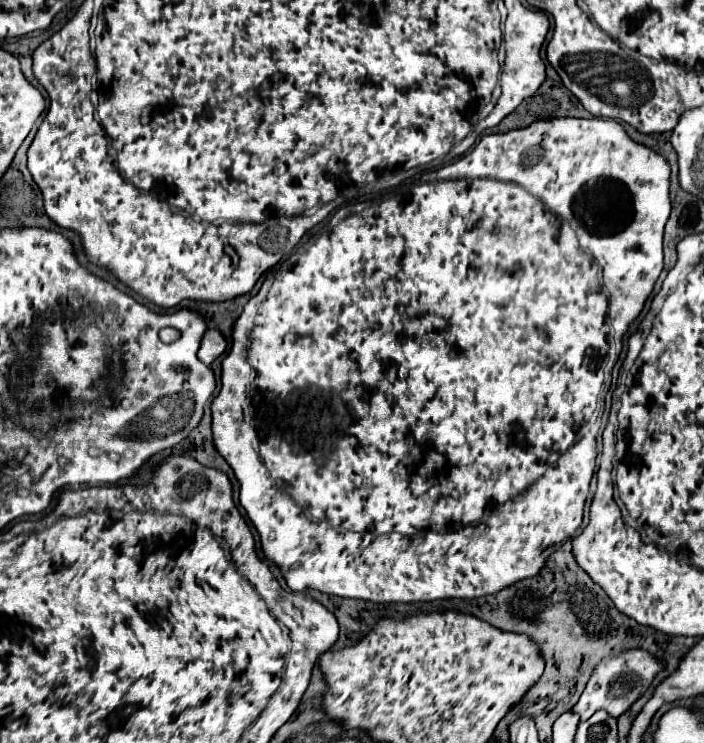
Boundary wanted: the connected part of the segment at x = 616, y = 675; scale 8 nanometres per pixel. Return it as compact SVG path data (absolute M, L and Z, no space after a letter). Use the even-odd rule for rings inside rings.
M627 649L627 651L619 653L619 655L607 655L607 657L603 657L597 663L597 667L593 669L593 673L589 677L589 683L587 683L581 699L573 707L573 713L577 713L581 717L581 721L589 719L599 709L607 711L613 717L623 715L649 689L649 685L653 683L655 675L663 667L665 667L665 663L659 657L651 655L649 651L641 651L641 649Z

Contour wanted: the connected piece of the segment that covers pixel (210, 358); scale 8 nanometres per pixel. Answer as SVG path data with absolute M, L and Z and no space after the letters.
M209 329L205 335L203 335L203 341L201 341L201 349L197 351L197 357L201 357L203 363L211 365L223 351L225 351L227 343L223 339L223 335L217 331L217 329Z

